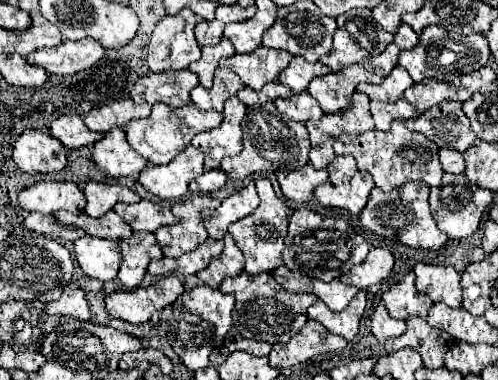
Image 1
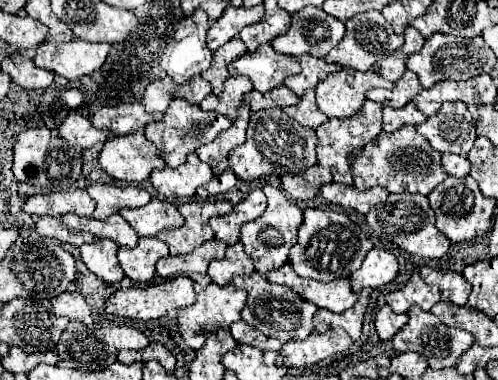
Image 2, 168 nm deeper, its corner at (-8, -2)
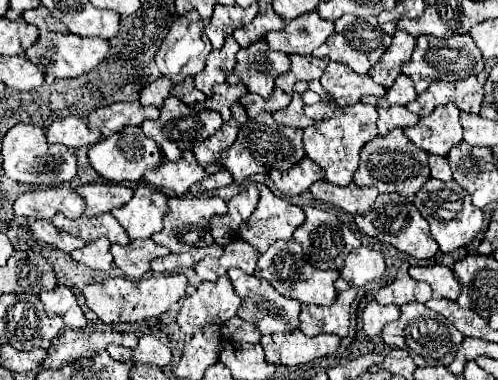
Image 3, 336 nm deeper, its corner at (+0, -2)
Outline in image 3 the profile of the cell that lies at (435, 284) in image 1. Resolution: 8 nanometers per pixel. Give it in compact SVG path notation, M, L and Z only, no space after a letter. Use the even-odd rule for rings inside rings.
M430 265L430 267L410 267L410 275L418 281L426 281L434 297L444 297L450 301L458 299L460 293L460 283L454 279L452 269L446 265Z

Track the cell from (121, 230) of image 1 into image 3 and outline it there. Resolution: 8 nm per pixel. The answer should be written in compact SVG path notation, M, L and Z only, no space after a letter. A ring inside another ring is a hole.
M56 213L52 223L58 229L68 231L68 233L84 239L86 243L96 241L100 237L106 237L106 239L110 239L110 243L118 243L118 245L128 245L130 243L124 227L110 213L104 213L104 215L98 215L98 217L82 215L74 221L68 219L64 213Z

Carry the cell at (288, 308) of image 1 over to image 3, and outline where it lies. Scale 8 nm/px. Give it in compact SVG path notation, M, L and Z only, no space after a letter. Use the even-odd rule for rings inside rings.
M230 269L228 277L236 289L236 293L242 297L242 305L238 309L238 317L256 325L256 329L262 335L272 335L272 333L292 333L294 329L298 329L300 321L298 315L302 311L302 305L296 299L284 297L280 295L268 281L260 281L254 275L246 275L240 273L240 269Z

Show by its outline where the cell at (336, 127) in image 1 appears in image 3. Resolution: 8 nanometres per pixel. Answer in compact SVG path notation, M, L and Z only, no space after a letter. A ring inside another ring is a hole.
M356 103L356 105L350 105L348 109L338 109L334 117L316 121L312 127L304 129L304 151L318 167L326 171L326 181L340 187L352 183L354 173L358 169L360 149L364 147L366 141L378 135L376 119L378 119L376 107Z

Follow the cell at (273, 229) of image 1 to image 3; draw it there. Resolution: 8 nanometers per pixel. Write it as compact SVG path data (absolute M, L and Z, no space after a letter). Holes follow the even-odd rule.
M258 183L260 201L256 211L240 225L240 239L250 243L258 253L264 253L278 239L290 241L292 233L304 223L304 211L298 205L274 195L264 183Z

